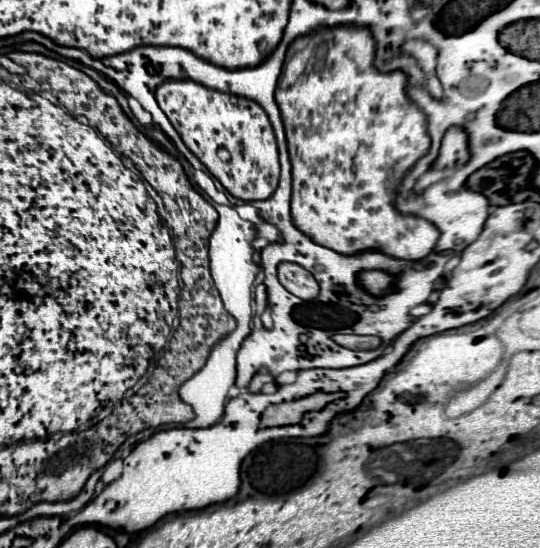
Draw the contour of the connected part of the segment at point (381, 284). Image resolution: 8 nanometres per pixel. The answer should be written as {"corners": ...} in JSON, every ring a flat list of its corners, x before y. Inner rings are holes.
{"corners":[[363,271,361,283,369,287,371,295,381,295,381,291,389,291,389,283,393,283,393,277,385,271]]}

